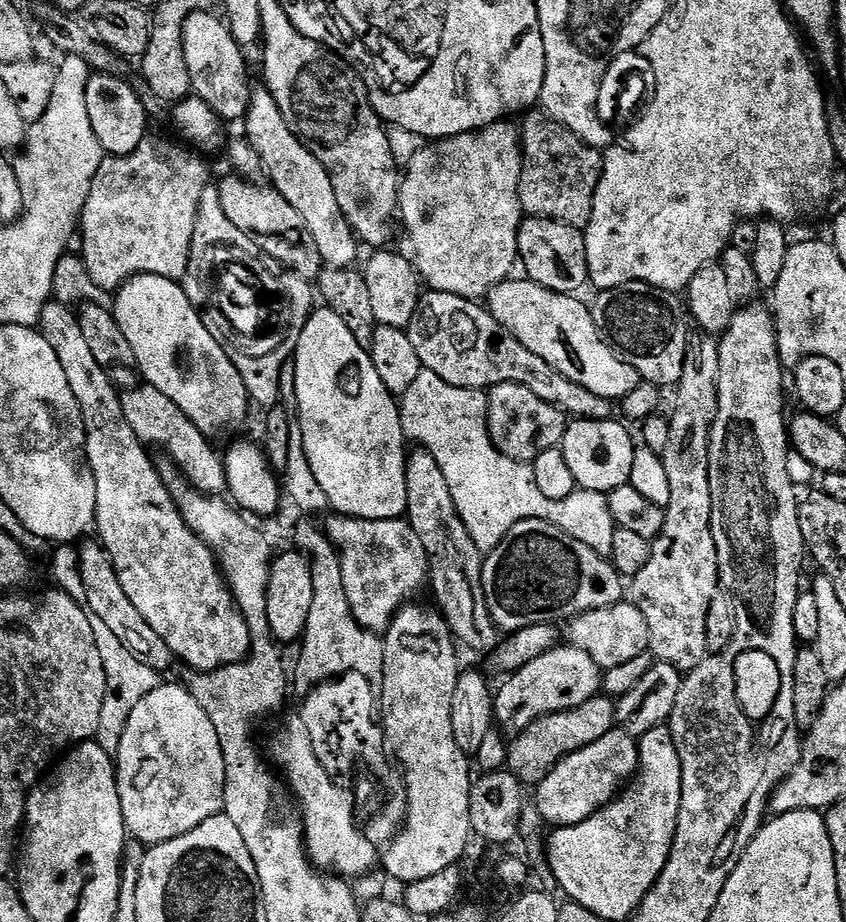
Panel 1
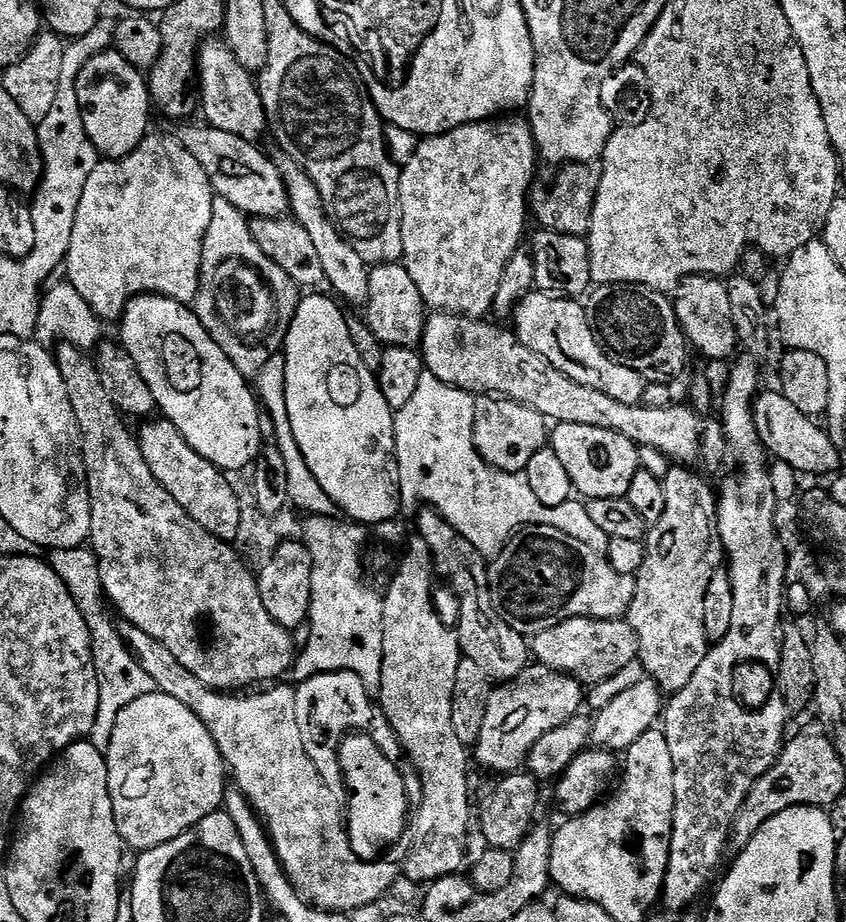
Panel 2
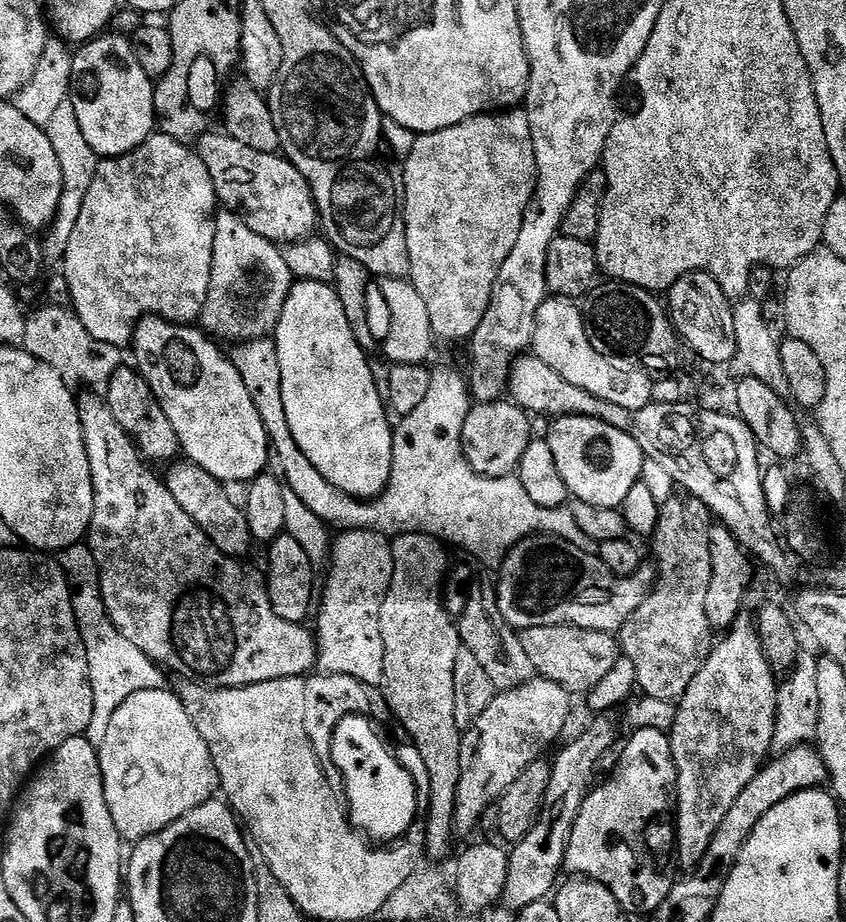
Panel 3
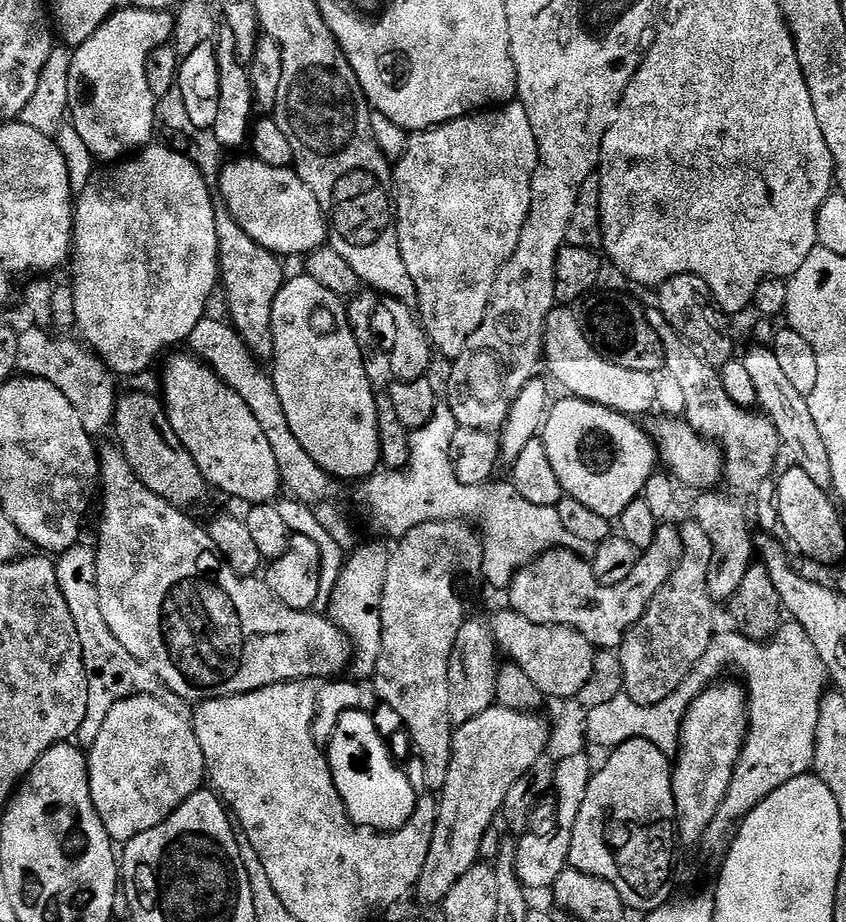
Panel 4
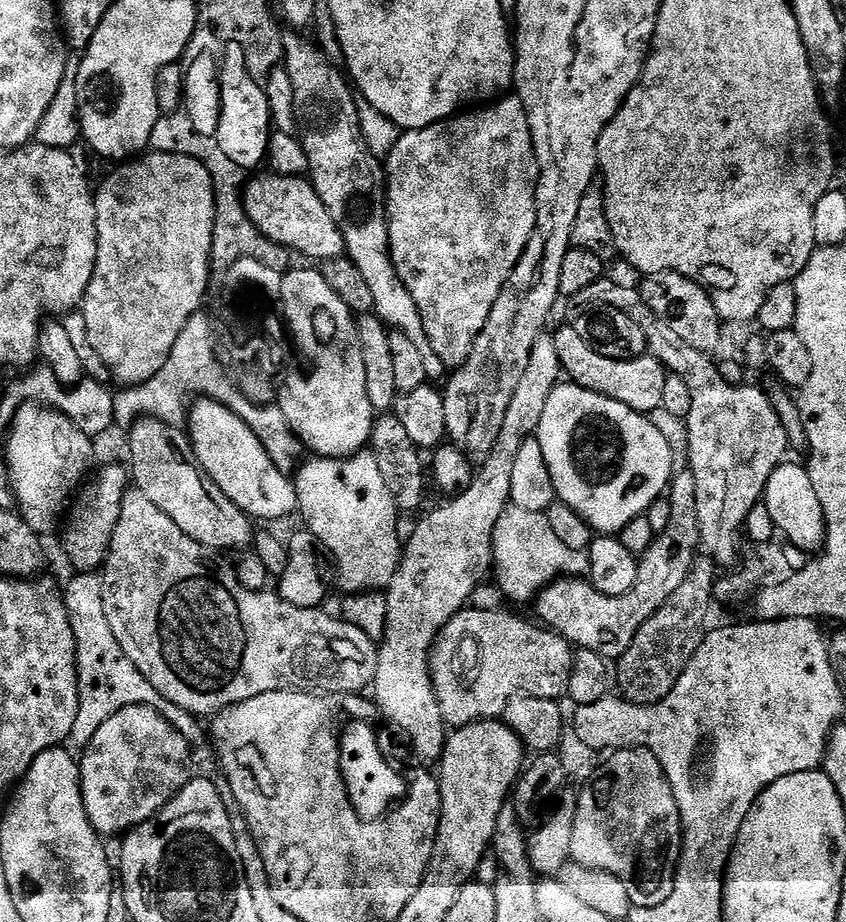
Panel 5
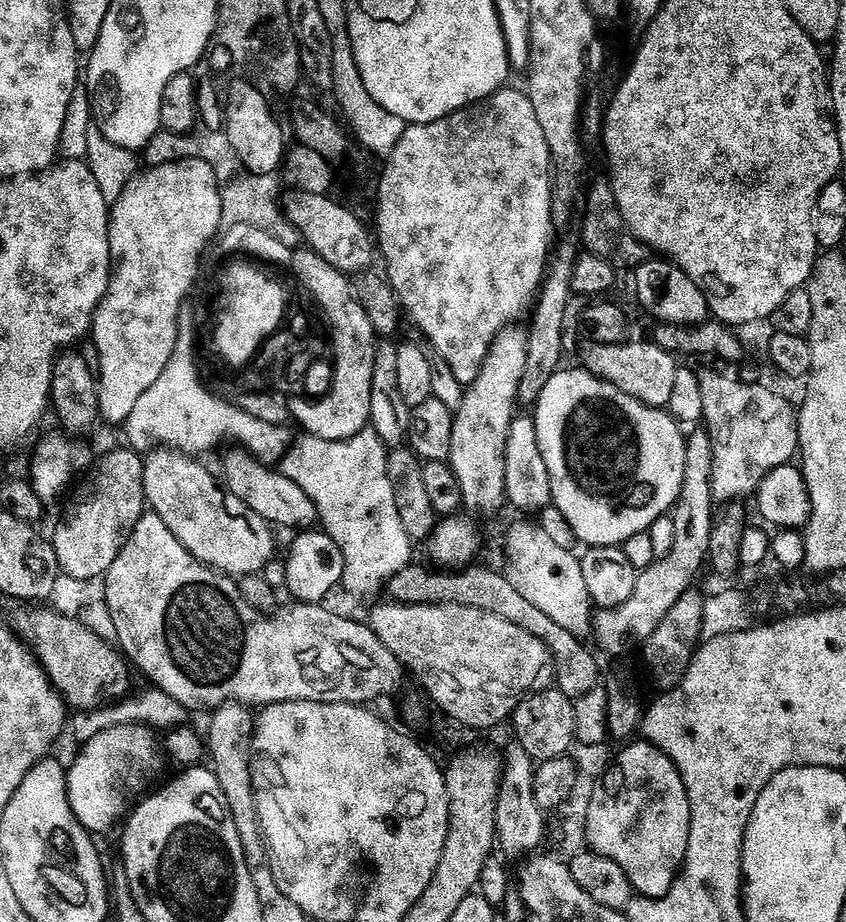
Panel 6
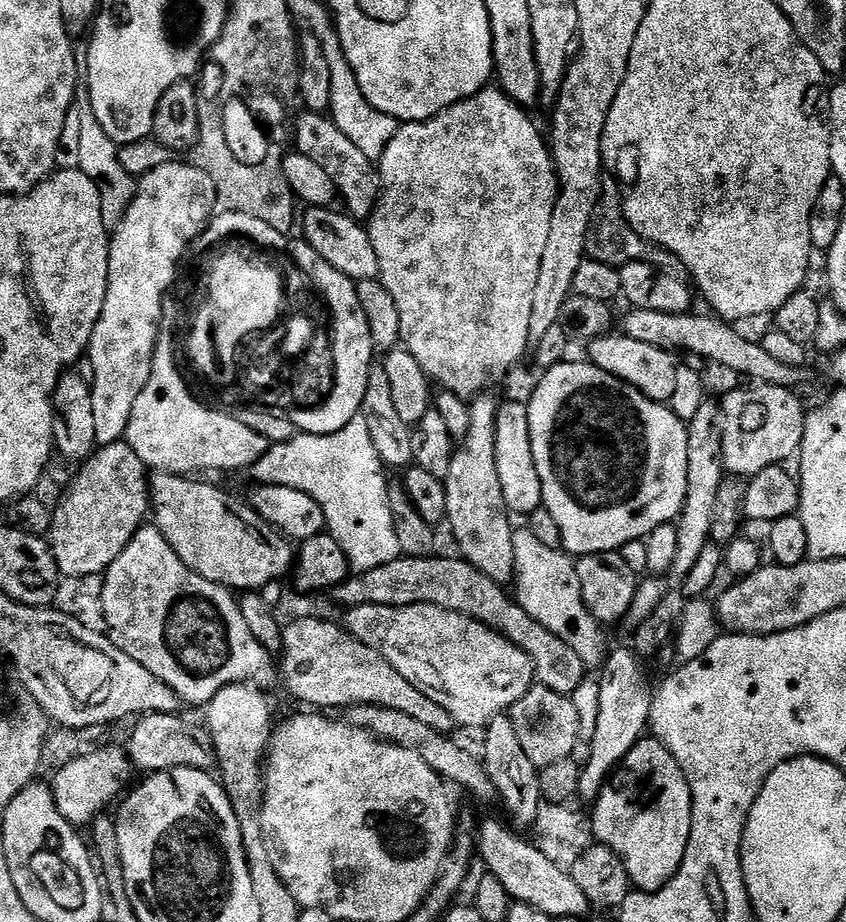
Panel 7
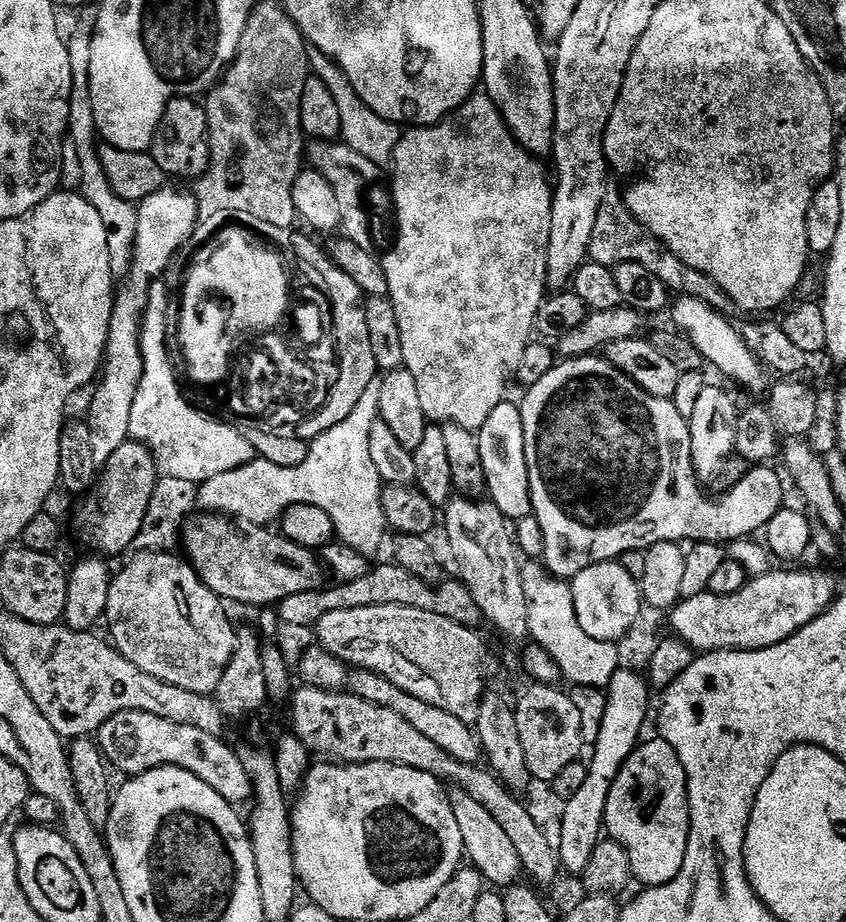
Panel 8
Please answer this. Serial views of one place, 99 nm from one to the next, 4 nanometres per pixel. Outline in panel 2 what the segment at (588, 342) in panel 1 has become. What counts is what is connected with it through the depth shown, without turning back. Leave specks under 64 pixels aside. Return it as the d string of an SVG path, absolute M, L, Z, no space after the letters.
M533 290L516 307L515 320L516 337L530 350L534 350L534 354L546 358L548 364L562 370L562 374L574 378L574 382L582 386L594 386L594 390L602 390L602 394L610 394L610 398L618 398L618 402L641 403L646 385L644 376L609 355L604 345L597 340L583 303Z

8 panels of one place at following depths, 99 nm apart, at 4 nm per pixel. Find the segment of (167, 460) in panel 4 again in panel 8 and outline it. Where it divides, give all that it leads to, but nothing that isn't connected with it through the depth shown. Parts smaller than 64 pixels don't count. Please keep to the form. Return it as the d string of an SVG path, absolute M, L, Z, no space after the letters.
M196 514L183 527L182 548L188 551L186 559L196 569L200 581L225 602L233 600L236 604L276 606L280 601L290 598L290 594L302 594L306 590L325 587L326 569L321 557L313 549L298 546L298 542L290 542L283 534L276 533L275 536L272 531L271 527L259 524L249 524L245 530L235 519L223 514Z

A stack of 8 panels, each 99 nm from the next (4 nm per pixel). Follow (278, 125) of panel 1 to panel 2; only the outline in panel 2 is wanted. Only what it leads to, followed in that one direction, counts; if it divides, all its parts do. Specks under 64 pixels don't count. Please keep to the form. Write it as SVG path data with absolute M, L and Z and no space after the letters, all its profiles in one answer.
M283 154L277 155L275 161L288 191L288 206L291 215L300 223L302 230L310 234L314 246L318 249L318 258L322 262L327 287L332 287L331 291L345 305L367 305L370 294L370 282L368 281L370 266L362 258L358 258L358 250L354 250L354 246L350 246L350 242L345 240L344 235L337 230L335 222L328 216L326 206L322 202L322 194L318 192L318 186L314 184L310 174L306 174L304 167L297 160L292 160Z

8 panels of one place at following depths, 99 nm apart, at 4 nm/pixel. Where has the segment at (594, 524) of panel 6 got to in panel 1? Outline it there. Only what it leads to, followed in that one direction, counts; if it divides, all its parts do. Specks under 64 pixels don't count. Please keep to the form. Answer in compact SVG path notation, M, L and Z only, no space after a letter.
M573 419L564 432L563 450L570 474L574 474L577 485L586 492L610 493L615 488L629 483L631 466L637 445L632 445L632 436L623 428L619 419L578 420Z

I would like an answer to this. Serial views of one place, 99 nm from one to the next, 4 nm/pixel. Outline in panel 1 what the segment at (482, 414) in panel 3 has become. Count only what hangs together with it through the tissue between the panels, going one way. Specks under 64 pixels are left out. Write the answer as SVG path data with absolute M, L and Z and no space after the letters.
M496 384L487 389L488 433L492 445L511 460L531 462L551 448L563 445L564 432L570 423L569 417L560 409L550 406L534 390L521 384Z

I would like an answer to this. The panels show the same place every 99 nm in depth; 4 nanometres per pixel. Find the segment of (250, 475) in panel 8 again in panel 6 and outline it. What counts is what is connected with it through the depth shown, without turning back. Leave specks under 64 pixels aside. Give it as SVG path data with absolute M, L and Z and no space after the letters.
M363 428L348 440L323 440L317 436L301 435L278 465L278 471L294 486L302 486L302 490L314 502L319 527L342 550L344 559L343 591L348 591L356 600L368 600L371 596L383 593L394 574L413 563L412 548L414 542L406 534L401 519L398 518L397 507L394 506L394 491L387 477L387 460L389 451L373 428Z

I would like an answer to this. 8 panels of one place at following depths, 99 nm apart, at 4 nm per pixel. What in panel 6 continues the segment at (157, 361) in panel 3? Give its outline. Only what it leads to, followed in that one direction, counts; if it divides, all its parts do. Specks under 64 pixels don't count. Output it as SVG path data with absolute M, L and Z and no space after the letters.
M243 450L235 451L225 454L224 476L222 475L223 483L231 495L246 502L246 506L250 506L254 514L258 514L263 520L267 520L269 525L277 529L280 527L308 530L317 523L318 517L314 502L310 502L302 486L294 486L290 478L286 478L278 470L273 470L269 465L259 464L250 453Z

